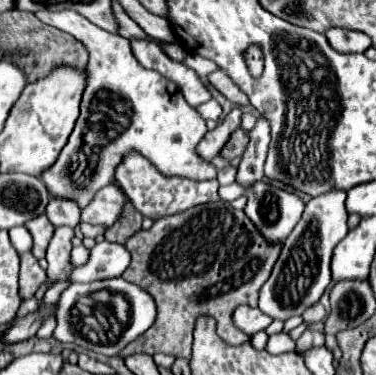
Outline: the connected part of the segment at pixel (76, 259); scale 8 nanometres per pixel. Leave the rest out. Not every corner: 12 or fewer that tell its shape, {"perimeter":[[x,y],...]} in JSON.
{"perimeter":[[83,245],[71,251],[71,271],[85,265],[91,251]]}

